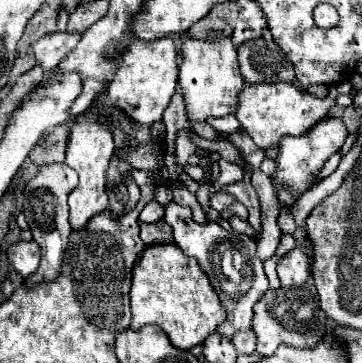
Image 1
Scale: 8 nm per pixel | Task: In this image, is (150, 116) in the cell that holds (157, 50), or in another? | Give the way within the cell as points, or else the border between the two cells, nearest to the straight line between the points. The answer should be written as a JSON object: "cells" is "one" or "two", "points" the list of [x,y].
{"cells":"one","points":[[161,70],[144,104]]}

